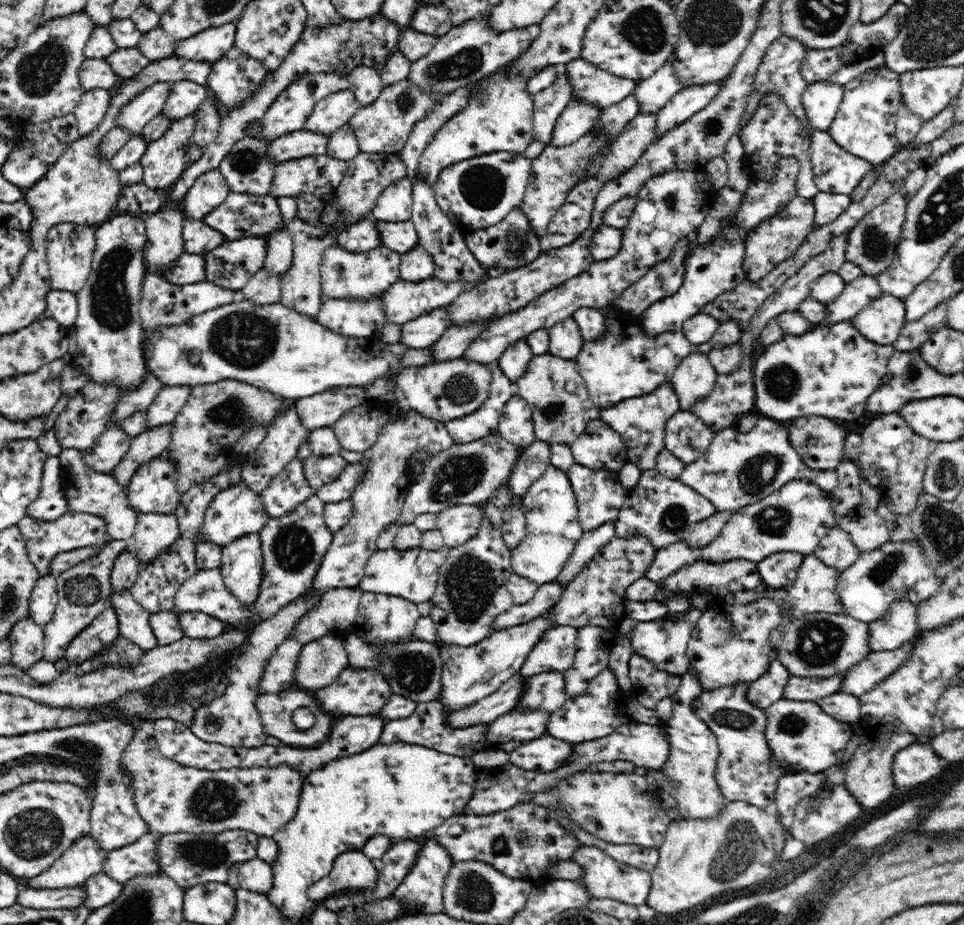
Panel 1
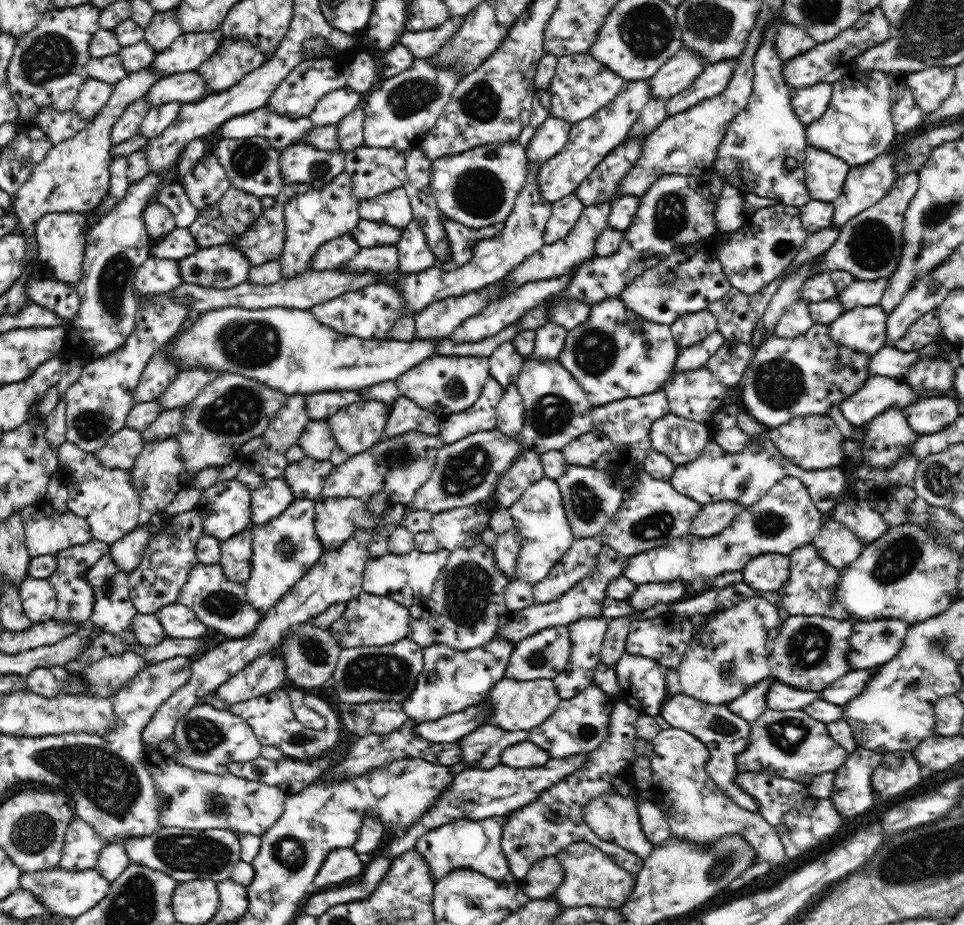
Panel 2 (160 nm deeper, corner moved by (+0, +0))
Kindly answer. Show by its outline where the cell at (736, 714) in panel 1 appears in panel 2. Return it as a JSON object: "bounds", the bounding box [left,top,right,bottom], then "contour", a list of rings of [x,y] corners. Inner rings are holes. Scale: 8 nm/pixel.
{"bounds":[659,693,758,812],"contour":[[[684,693],[669,696],[660,706],[659,714],[672,728],[684,730],[684,732],[696,737],[708,749],[708,762],[704,764],[704,770],[708,776],[724,791],[738,806],[755,812],[758,810],[756,801],[748,793],[744,793],[740,787],[734,785],[732,778],[739,772],[734,756],[744,752],[750,736],[750,724],[735,716],[728,710],[727,704],[710,705],[696,700]]]}

